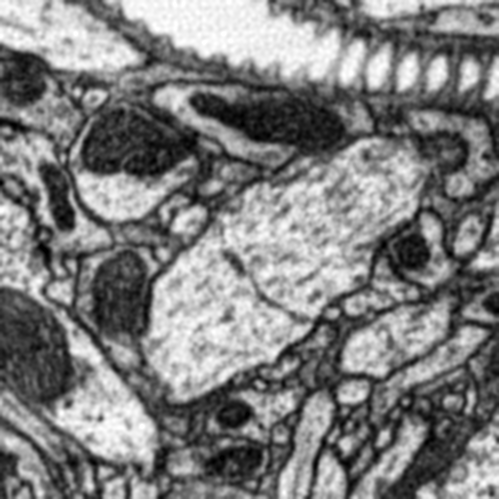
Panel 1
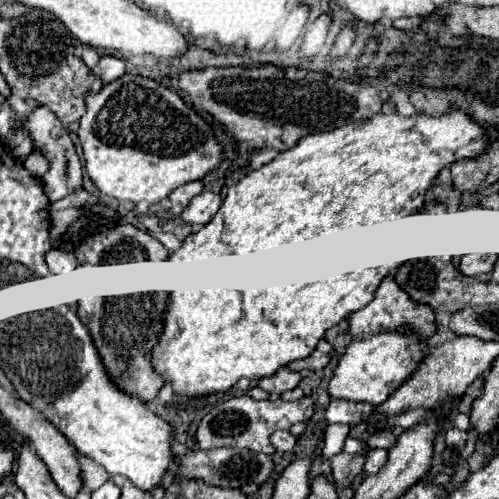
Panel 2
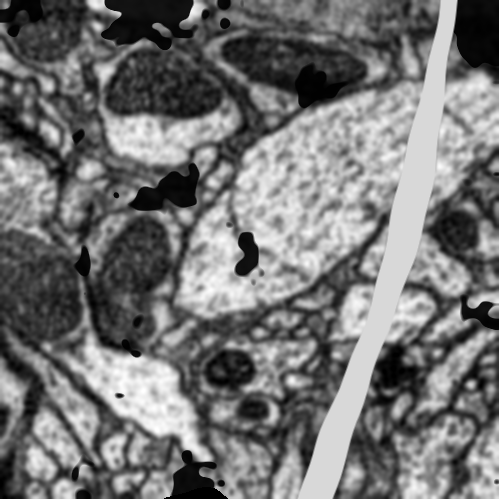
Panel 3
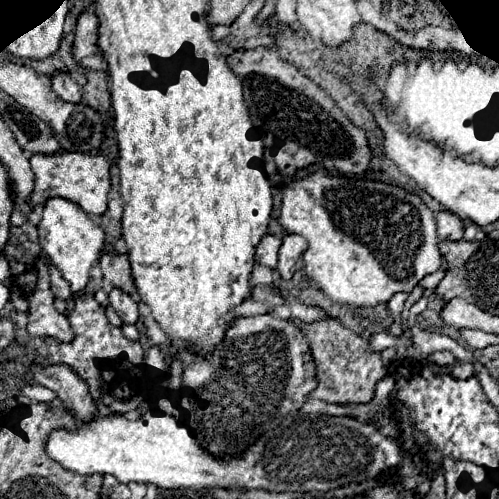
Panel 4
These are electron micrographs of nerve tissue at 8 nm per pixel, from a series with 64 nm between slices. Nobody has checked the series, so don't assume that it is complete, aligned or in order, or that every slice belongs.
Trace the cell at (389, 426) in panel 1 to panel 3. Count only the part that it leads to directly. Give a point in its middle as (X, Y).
(426, 460)

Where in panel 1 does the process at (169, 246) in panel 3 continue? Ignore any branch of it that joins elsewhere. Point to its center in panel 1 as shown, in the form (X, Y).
(112, 288)

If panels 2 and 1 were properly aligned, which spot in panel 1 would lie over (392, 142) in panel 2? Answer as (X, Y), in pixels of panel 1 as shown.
(384, 160)

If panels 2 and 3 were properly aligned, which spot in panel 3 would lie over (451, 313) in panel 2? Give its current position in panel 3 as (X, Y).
(484, 266)

